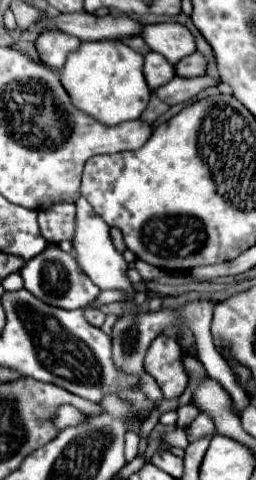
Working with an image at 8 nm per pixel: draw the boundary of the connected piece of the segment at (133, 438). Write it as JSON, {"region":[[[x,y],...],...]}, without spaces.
{"region":[[[127,433],[125,435],[125,463],[129,463],[137,455],[137,445],[139,445],[139,437],[135,433]]]}

